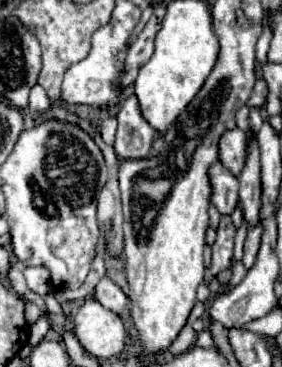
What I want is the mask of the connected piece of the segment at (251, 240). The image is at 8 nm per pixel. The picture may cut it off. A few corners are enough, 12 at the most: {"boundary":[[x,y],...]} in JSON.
{"boundary":[[262,222],[250,226],[244,244],[246,268],[252,268],[262,240]]}

